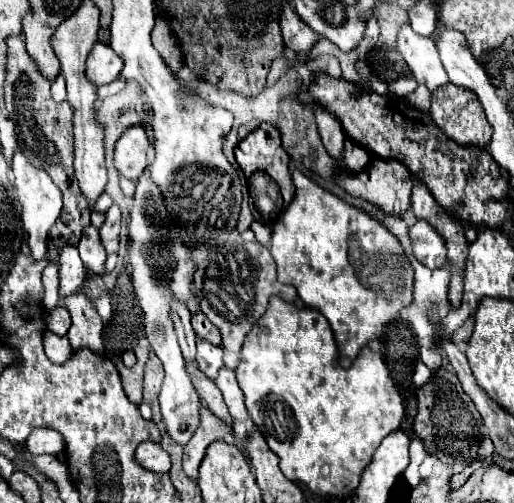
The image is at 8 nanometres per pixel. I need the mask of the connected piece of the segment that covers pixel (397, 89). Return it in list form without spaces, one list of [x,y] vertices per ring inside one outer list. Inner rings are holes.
[[[400,78],[400,80],[396,80],[396,82],[390,84],[390,90],[394,94],[398,94],[398,96],[408,96],[408,94],[412,94],[416,90],[416,86],[418,84],[412,78]]]

